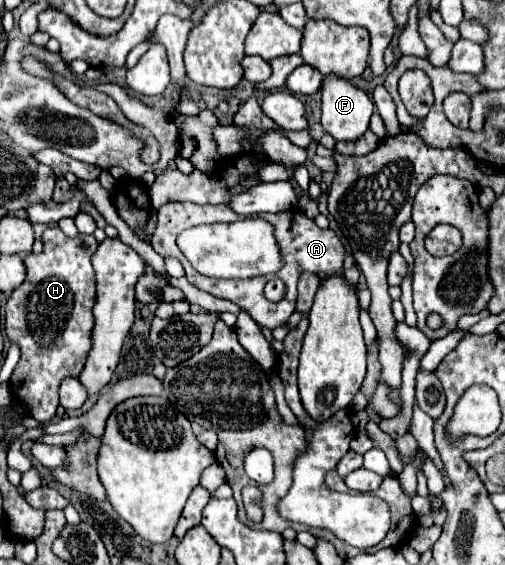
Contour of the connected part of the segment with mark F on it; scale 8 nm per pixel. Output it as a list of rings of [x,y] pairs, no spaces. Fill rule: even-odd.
[[[326,75],[322,83],[322,127],[336,139],[358,139],[366,129],[374,103],[348,79]]]

